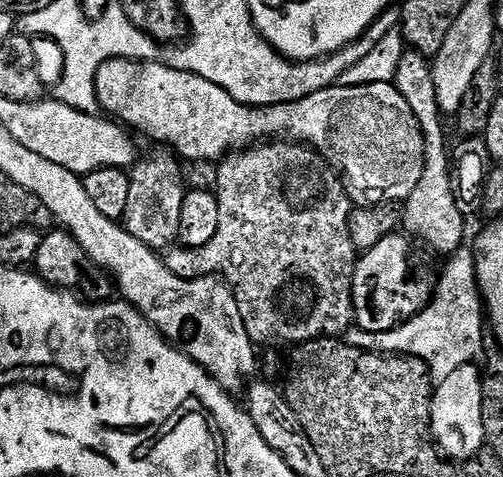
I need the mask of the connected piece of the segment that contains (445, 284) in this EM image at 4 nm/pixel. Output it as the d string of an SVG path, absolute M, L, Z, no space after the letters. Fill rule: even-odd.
M471 247L458 249L446 261L443 274L440 272L437 277L435 296L416 317L385 332L367 332L352 327L345 334L347 345L371 353L420 357L430 367L431 380L435 383L447 379L457 367L478 362L485 353L485 306L483 294L479 292L475 250Z

